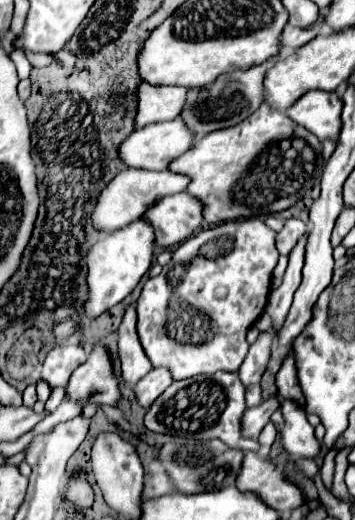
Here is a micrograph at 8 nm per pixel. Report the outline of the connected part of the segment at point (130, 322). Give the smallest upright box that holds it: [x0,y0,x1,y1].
[118,303,152,385]

